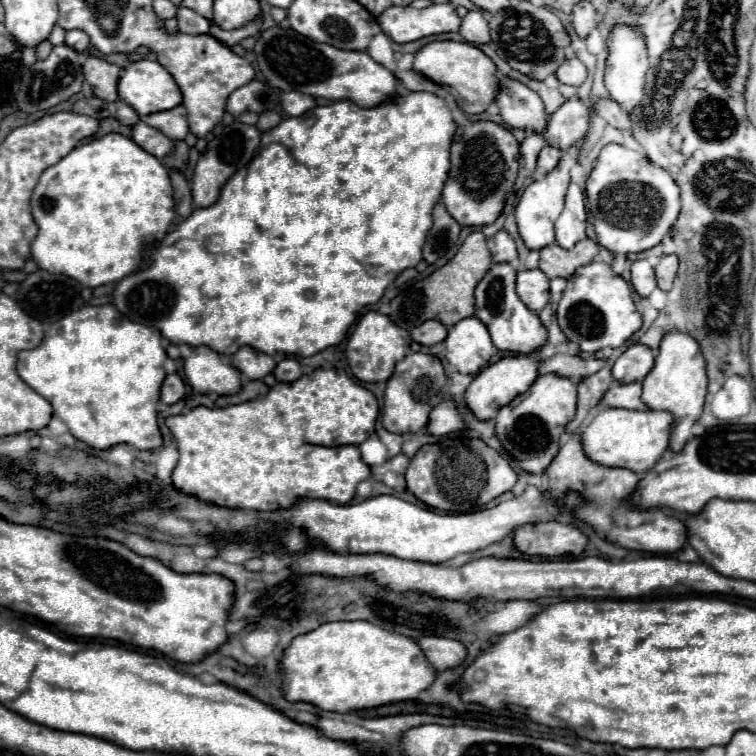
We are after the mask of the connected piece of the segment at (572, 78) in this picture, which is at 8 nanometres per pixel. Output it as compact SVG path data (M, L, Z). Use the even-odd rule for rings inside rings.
M571 56L567 58L559 68L557 68L557 78L561 84L571 84L571 86L581 86L585 82L585 76L587 76L587 70L585 66L581 64L579 58Z

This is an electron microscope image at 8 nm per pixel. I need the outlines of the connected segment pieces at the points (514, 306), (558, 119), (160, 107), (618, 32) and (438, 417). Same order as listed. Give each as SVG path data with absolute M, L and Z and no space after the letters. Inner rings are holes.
M509 262L493 264L489 272L481 278L481 282L475 288L475 316L487 326L491 332L493 344L503 350L503 352L519 352L519 354L529 354L535 348L543 346L547 340L547 330L537 318L535 312L531 312L517 296L515 292L515 268Z
M579 98L567 100L555 114L549 116L543 138L549 146L565 150L577 144L587 134L587 118L591 110Z
M147 58L137 60L123 70L119 84L117 84L117 90L119 90L119 100L127 102L141 118L155 114L155 112L171 110L171 108L181 104L181 90L175 84L173 76L159 62L153 62L153 60L147 60Z
M615 24L615 28L609 34L607 44L609 44L609 58L607 58L607 68L605 68L605 86L609 90L609 96L615 102L619 102L623 110L631 112L643 100L643 82L645 82L645 72L649 68L645 36L639 32L637 26Z
M447 398L431 410L427 432L435 434L435 436L445 436L449 432L461 430L463 426L465 426L465 420L463 420L461 412L457 410L457 404L451 398Z

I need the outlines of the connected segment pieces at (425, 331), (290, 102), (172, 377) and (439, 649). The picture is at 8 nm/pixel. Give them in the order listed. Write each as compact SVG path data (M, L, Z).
M427 320L421 326L413 328L411 338L415 342L419 342L419 344L433 346L433 344L439 344L439 342L443 342L447 338L447 328L439 320Z
M293 90L293 92L285 92L285 94L283 94L281 106L283 106L283 110L285 110L289 116L301 116L301 114L313 110L317 104L315 104L315 98L313 98L313 96Z
M167 374L163 386L161 386L161 402L175 404L185 396L185 382L179 374Z
M419 636L415 638L419 644L425 660L435 668L435 670L445 670L445 668L455 668L463 662L465 658L465 646L457 640L451 638L441 638L441 636Z

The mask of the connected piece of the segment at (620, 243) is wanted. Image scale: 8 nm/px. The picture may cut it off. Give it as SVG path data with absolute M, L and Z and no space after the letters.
M619 144L601 150L597 166L587 180L589 214L597 232L597 242L613 254L633 254L657 246L671 234L681 210L679 186L667 170L655 166L645 154Z

